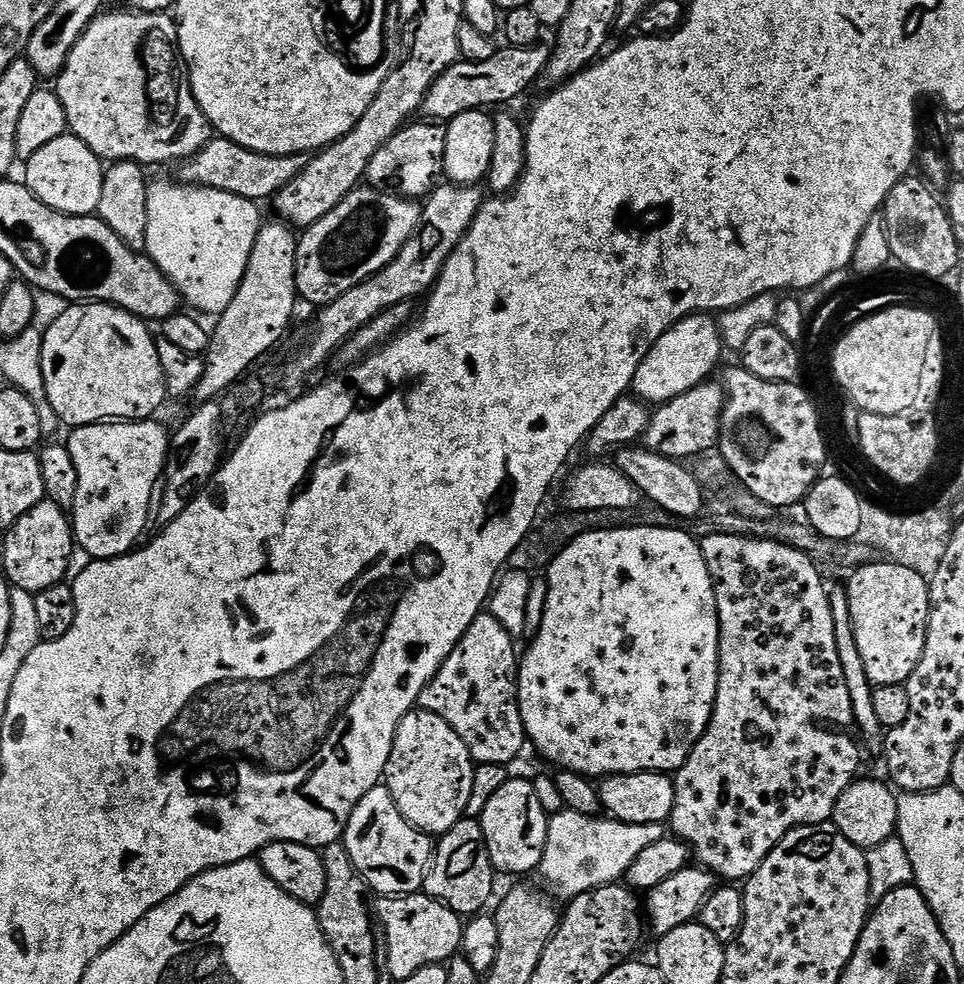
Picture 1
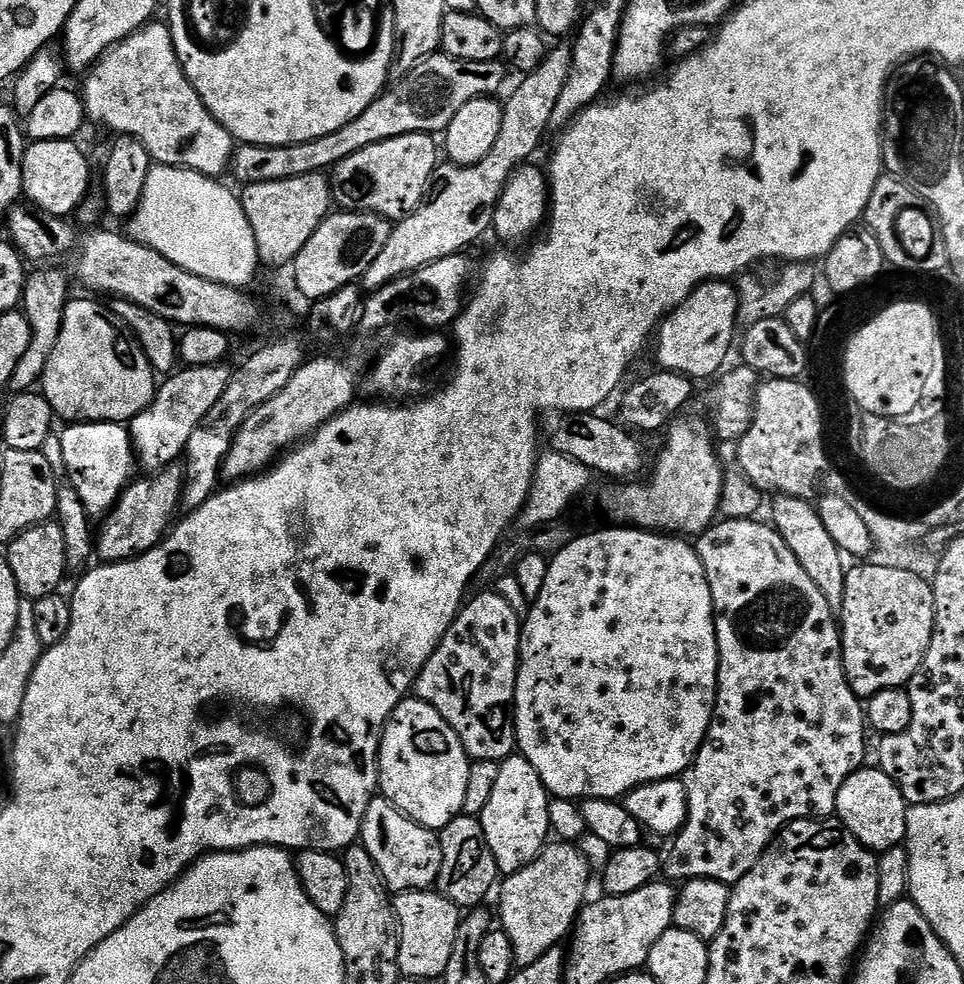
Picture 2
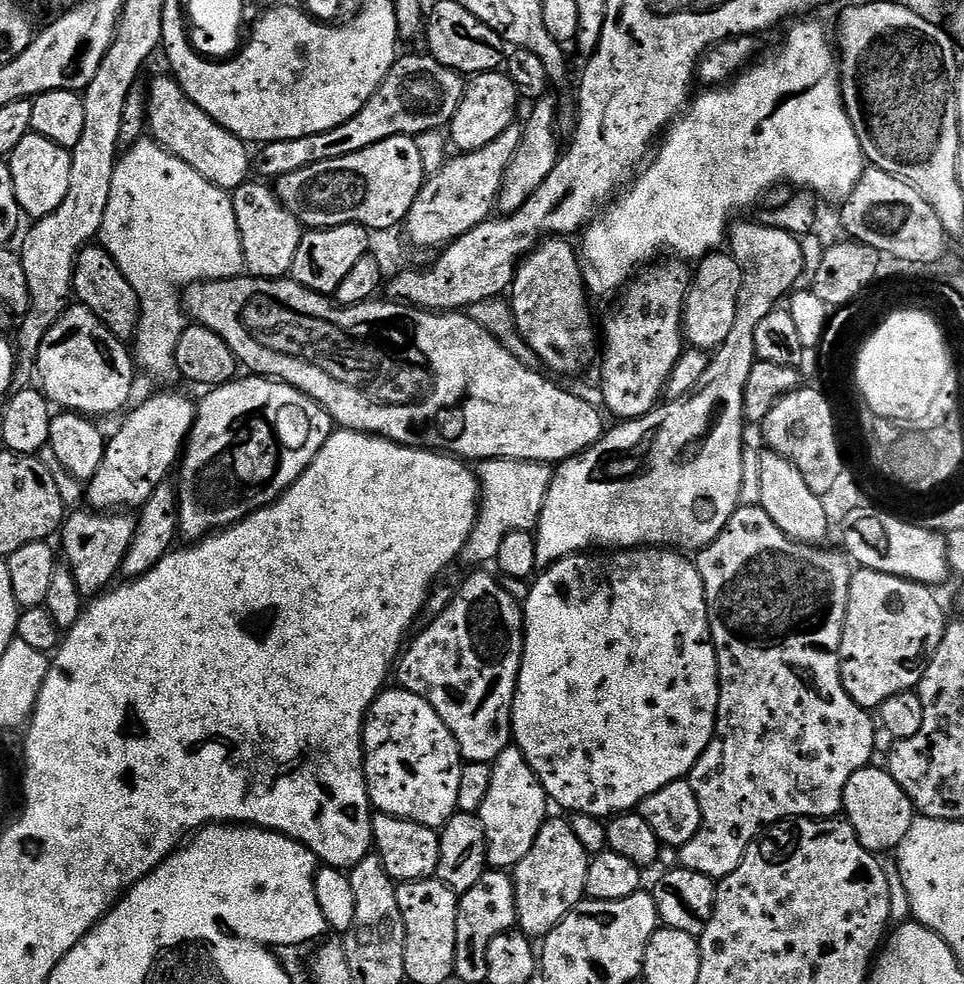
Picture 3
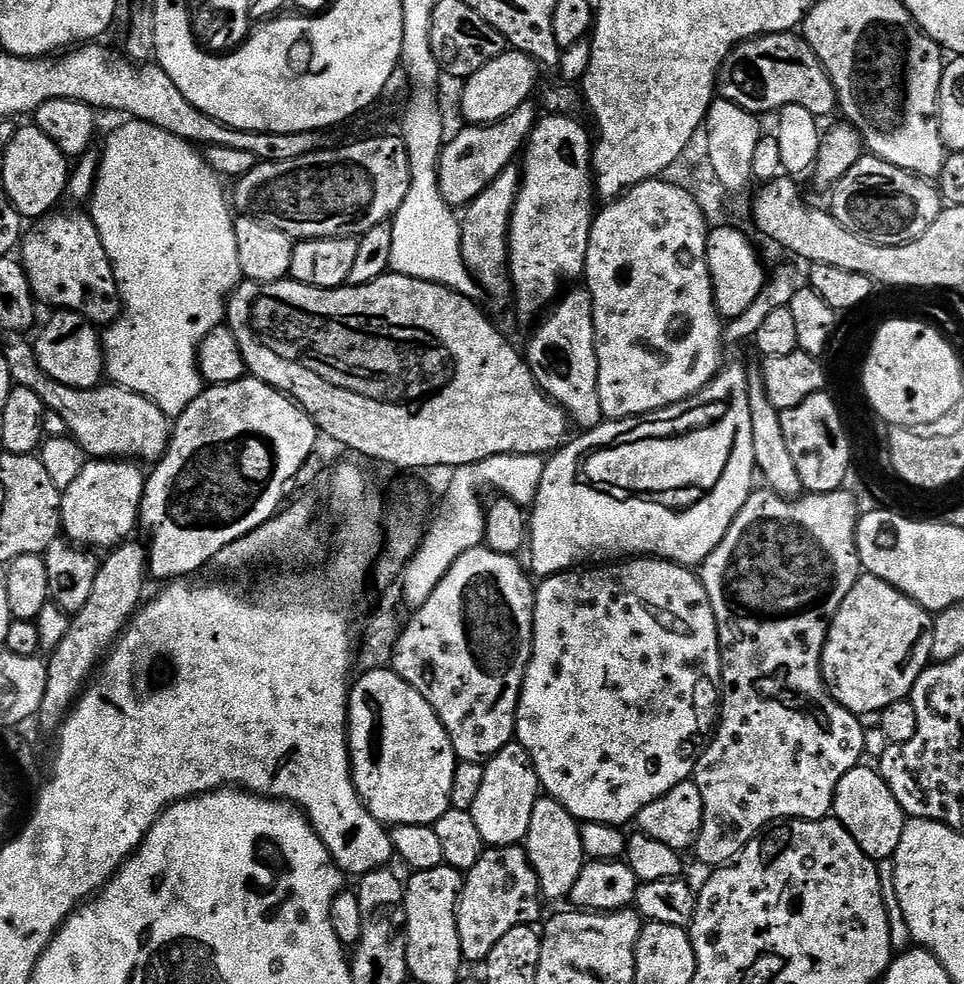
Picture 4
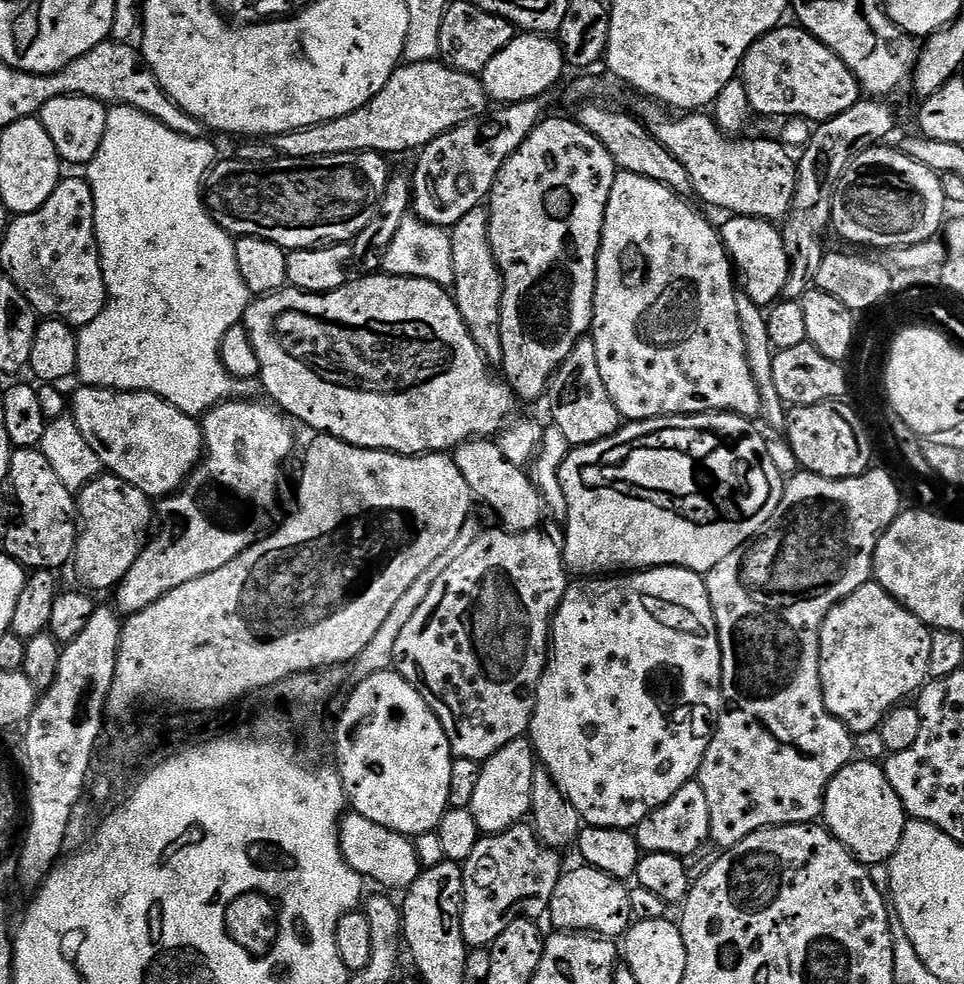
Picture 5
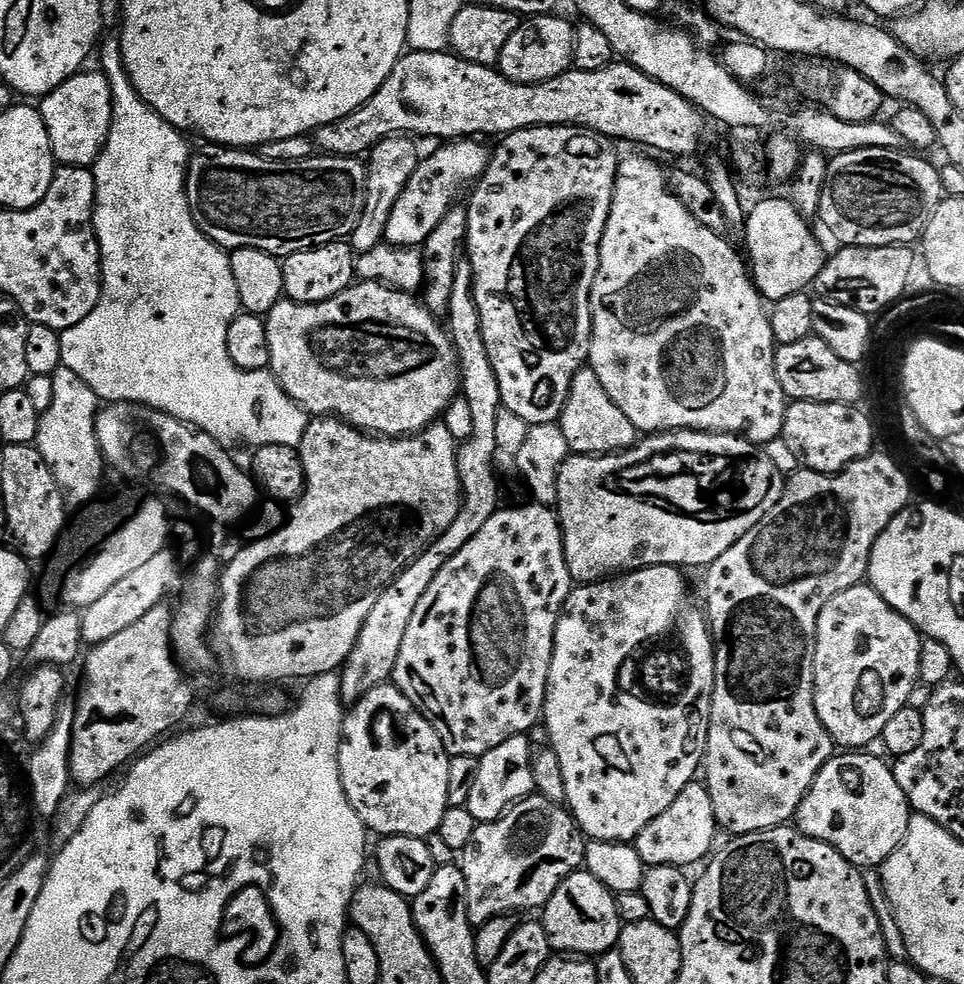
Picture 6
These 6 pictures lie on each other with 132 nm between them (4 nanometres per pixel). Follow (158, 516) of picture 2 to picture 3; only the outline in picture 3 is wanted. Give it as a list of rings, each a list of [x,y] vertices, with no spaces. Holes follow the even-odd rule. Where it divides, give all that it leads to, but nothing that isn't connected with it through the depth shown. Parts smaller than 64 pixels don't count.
[[[72,510],[65,515],[58,533],[58,541],[60,540],[61,544],[59,547],[62,549],[62,556],[68,569],[74,574],[74,582],[78,582],[81,596],[95,598],[117,579],[116,575],[118,577],[121,575],[126,550],[130,550],[130,542],[134,542],[136,516],[101,514],[95,510],[80,511]]]

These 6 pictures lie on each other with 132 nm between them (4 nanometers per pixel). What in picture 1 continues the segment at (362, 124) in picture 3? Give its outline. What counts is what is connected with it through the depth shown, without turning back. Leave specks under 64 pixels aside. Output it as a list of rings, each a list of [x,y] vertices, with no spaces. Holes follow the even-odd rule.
[[[544,42],[534,44],[531,48],[504,46],[486,62],[460,60],[451,64],[430,86],[422,107],[423,115],[428,115],[425,117],[432,122],[447,122],[463,112],[508,106],[511,100],[518,99],[535,80],[539,81],[543,77],[551,53],[551,47]],[[212,138],[207,146],[179,165],[179,179],[186,184],[222,190],[226,194],[234,194],[247,200],[271,201],[282,190],[282,186],[290,186],[290,182],[294,182],[294,178],[302,174],[308,162],[309,157],[304,154],[271,156],[238,146],[232,140]]]

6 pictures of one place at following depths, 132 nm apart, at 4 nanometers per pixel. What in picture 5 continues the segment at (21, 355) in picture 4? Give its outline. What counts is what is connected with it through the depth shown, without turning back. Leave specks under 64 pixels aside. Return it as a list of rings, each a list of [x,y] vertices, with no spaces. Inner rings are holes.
[[[80,386],[77,389],[77,392],[70,396],[70,416],[75,420],[78,430],[82,432],[82,436],[89,443],[91,450],[94,450],[103,467],[109,473],[125,479],[126,482],[136,486],[138,490],[144,492],[149,498],[163,498],[175,493],[184,484],[185,480],[191,476],[192,469],[200,463],[204,451],[204,434],[197,417],[188,416],[182,410],[175,408],[170,402],[166,402],[161,396],[155,396],[149,392],[117,392],[115,388],[89,388],[87,386]]]

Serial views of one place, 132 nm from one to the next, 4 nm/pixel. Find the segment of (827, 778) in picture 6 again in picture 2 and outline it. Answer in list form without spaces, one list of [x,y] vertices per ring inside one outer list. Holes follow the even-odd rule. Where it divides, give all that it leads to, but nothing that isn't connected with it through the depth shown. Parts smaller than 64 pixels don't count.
[[[861,766],[844,779],[838,790],[835,815],[863,848],[879,854],[903,845],[910,807],[902,790],[878,766]]]

